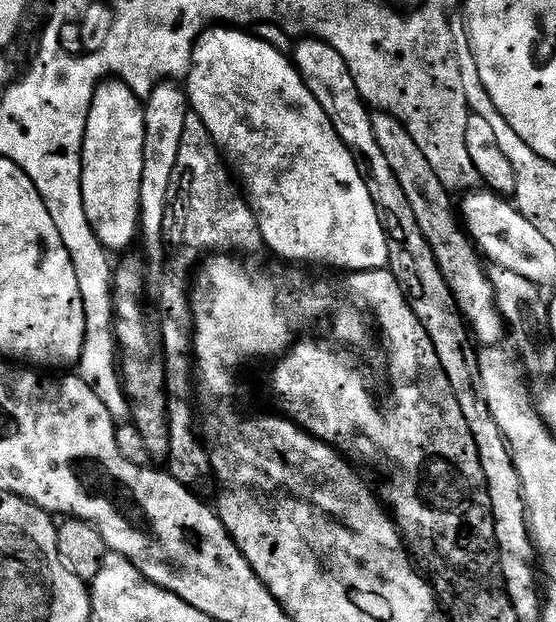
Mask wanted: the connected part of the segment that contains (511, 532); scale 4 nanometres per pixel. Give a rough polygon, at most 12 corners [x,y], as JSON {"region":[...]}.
{"region":[[342,56],[292,62],[354,157],[387,267],[430,337],[478,446],[498,569],[537,601],[522,482],[482,392],[479,355],[374,137]]}

